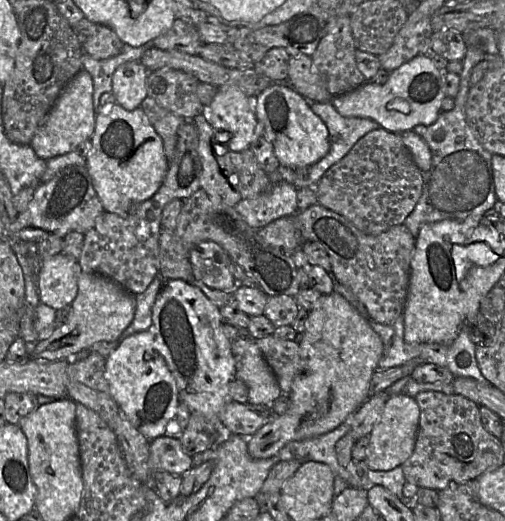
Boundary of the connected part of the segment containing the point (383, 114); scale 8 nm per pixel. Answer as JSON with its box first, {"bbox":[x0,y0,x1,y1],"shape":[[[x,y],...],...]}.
{"bbox":[330,55,446,133],"shape":[[[418,55],[390,72],[386,83],[378,85],[366,81],[351,92],[333,97],[330,102],[341,116],[368,118],[377,122],[384,130],[403,133],[417,125],[431,125],[438,119],[445,97],[446,72],[440,71],[429,55]]]}

